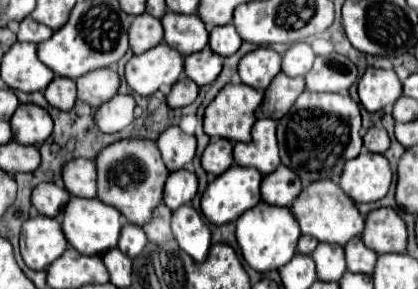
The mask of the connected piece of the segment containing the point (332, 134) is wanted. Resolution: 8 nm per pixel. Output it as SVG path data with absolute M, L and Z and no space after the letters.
M289 76L289 78L305 78L305 90L303 90L303 94L297 98L297 102L293 104L293 108L279 120L279 126L277 126L277 140L279 140L279 156L281 156L281 162L287 166L287 168L291 168L291 170L295 170L297 174L299 174L299 178L303 178L303 182L305 184L311 184L311 182L315 182L315 180L323 180L323 178L333 178L333 176L339 176L341 172L343 172L343 166L345 166L345 162L347 160L351 160L351 158L355 158L355 156L359 156L359 152L361 152L361 146L363 146L363 140L361 140L361 134L359 134L359 130L361 130L361 114L359 114L359 104L357 102L353 102L353 99L349 95L349 90L347 90L347 94L319 94L319 92L309 92L309 88L306 87L306 77L305 76Z

